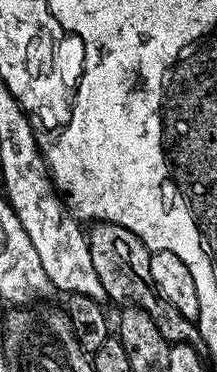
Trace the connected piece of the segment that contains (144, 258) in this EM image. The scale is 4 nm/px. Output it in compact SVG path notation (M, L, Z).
M99 221L88 230L89 250L91 251L91 264L95 267L95 275L99 275L99 283L103 283L103 291L111 302L128 302L138 305L151 319L155 319L155 327L163 339L171 343L193 343L198 340L199 334L194 322L189 321L167 299L163 299L153 285L151 279L150 250L127 227L119 227L110 221Z

